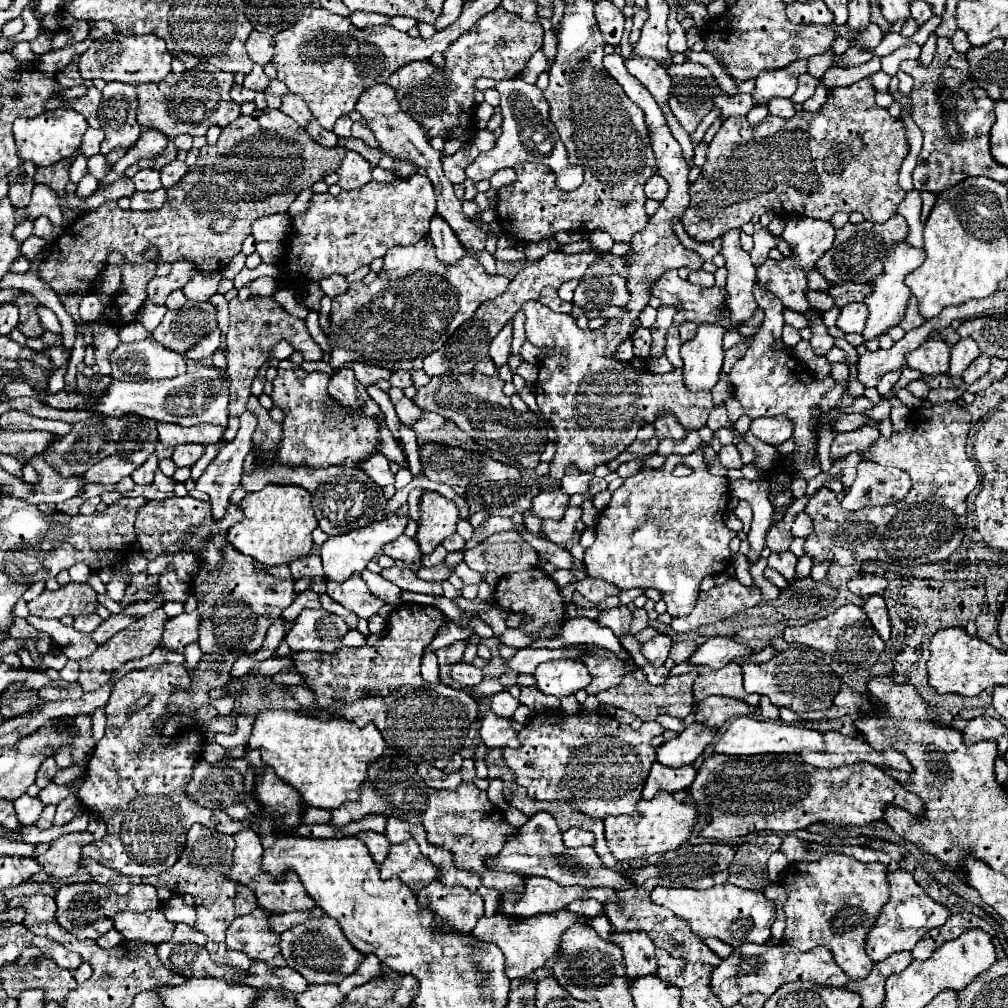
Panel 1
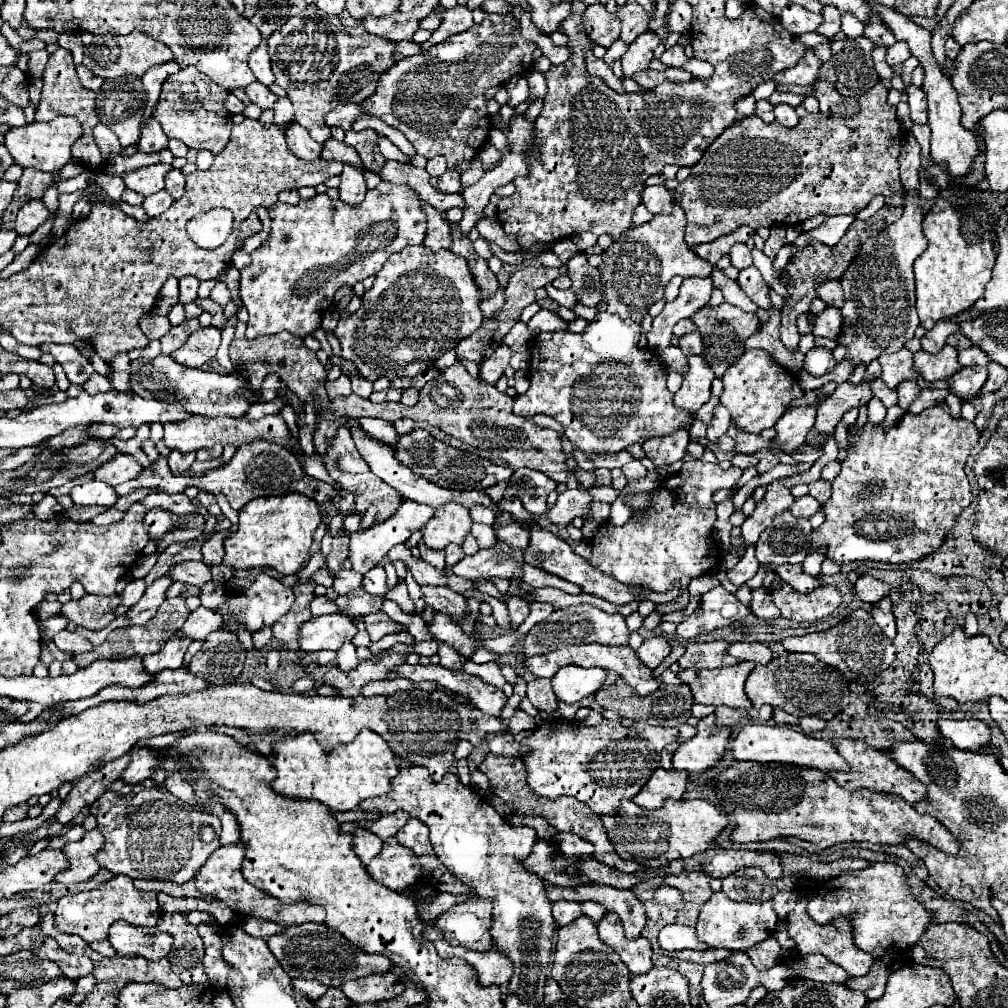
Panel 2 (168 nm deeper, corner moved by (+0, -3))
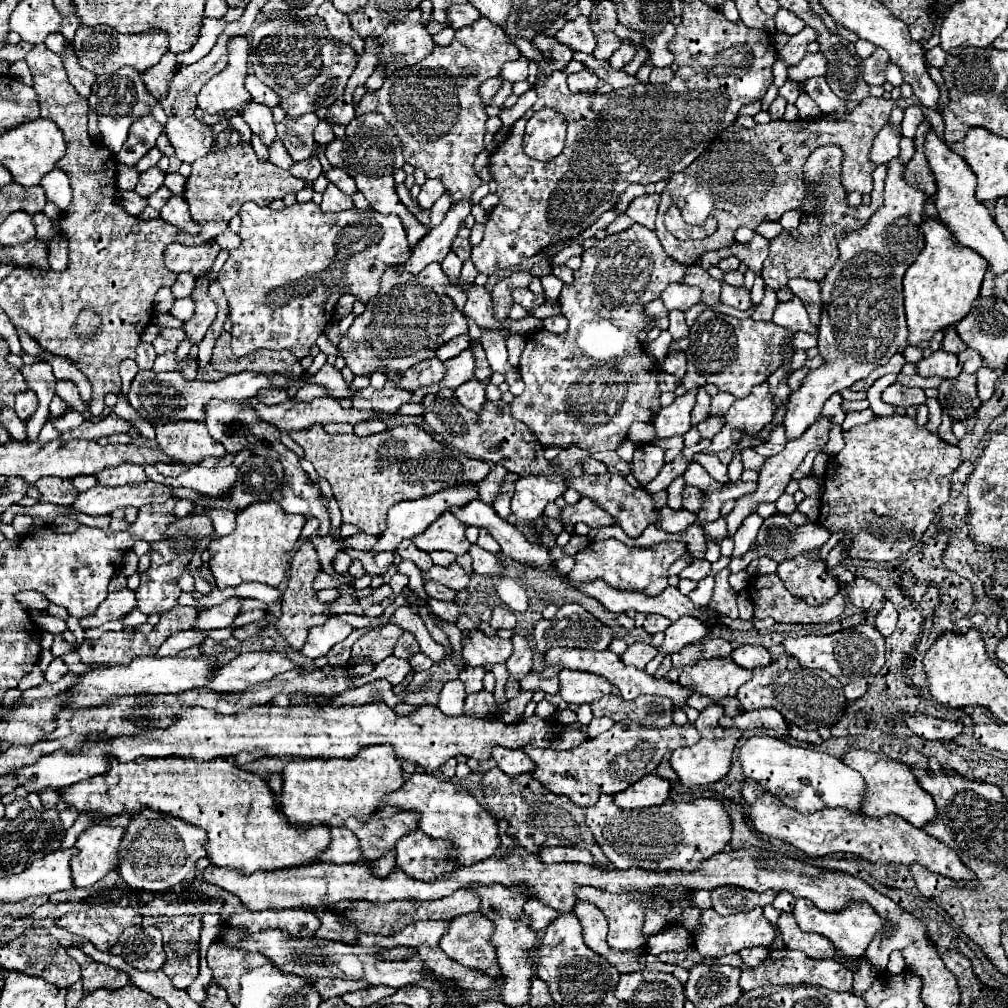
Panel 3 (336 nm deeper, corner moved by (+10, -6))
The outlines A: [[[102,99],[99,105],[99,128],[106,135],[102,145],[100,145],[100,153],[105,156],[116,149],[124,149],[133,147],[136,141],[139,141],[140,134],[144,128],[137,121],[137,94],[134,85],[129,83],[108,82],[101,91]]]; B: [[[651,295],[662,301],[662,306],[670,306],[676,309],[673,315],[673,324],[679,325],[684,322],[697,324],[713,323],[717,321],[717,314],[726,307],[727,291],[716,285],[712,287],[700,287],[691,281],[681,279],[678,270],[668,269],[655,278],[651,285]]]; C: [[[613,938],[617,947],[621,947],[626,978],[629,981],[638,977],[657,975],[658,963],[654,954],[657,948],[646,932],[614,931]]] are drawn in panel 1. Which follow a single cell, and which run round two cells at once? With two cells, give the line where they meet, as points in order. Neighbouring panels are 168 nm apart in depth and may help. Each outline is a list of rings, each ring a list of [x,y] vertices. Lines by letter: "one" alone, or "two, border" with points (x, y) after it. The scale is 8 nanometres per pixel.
A: one
B: one
C: one

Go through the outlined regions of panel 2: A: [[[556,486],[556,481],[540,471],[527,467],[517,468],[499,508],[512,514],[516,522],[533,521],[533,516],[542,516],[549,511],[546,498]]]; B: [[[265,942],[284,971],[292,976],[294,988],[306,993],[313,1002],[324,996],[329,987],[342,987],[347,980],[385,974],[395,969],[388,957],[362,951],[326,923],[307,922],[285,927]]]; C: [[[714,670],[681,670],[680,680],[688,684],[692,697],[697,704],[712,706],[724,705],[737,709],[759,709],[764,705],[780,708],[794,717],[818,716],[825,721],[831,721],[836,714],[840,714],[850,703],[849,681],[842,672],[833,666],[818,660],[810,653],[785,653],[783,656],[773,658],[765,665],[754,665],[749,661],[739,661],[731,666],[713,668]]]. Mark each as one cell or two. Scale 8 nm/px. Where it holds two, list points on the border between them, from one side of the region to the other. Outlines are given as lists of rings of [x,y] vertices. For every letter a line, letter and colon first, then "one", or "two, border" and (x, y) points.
A: two, border (505, 499), (513, 496), (517, 497), (523, 507), (533, 515)
B: two, border (293, 979), (315, 979), (328, 987)
C: two, border (755, 665), (744, 683), (744, 691), (752, 706)

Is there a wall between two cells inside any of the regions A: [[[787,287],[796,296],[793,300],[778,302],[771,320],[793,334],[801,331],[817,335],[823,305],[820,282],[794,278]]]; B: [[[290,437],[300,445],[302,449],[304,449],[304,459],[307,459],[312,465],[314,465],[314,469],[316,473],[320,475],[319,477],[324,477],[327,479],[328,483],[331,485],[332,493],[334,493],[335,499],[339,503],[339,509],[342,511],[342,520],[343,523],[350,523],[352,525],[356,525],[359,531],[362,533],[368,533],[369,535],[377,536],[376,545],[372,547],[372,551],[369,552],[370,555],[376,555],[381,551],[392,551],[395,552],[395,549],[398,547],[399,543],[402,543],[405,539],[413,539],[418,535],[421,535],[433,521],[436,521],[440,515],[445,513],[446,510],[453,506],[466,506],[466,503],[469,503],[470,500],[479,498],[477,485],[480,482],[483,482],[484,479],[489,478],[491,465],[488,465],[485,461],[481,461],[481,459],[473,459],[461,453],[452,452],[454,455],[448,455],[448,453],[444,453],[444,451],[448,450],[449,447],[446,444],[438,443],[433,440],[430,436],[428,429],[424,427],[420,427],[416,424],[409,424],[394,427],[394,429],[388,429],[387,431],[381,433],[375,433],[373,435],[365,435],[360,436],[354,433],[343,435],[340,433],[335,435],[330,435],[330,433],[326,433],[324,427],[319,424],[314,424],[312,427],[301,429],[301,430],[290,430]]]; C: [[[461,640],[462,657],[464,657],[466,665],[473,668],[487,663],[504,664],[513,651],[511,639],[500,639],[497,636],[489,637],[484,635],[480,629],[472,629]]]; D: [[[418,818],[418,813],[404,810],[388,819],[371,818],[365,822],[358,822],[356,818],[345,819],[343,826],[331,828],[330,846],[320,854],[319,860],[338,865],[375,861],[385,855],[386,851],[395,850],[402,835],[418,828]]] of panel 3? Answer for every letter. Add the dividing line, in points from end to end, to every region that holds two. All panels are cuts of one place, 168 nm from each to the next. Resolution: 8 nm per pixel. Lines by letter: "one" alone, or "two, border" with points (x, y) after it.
A: two, border (795, 296), (801, 300), (809, 320), (818, 326)
B: two, border (476, 486), (452, 486), (425, 496), (398, 500), (387, 510), (385, 529), (377, 536)
C: one
D: two, border (342, 826), (345, 826), (357, 838), (362, 858), (365, 861)

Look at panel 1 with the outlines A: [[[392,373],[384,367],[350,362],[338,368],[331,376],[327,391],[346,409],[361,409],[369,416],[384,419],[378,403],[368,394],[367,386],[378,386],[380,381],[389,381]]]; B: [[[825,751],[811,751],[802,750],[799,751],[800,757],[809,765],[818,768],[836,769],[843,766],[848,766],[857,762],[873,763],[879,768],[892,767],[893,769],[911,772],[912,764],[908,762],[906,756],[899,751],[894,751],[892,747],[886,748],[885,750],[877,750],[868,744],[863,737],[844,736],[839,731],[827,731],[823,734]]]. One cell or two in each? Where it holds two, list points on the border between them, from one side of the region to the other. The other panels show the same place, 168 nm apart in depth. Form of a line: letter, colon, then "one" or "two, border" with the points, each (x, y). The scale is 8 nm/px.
A: two, border (343, 368), (350, 368), (357, 379), (366, 386)
B: one

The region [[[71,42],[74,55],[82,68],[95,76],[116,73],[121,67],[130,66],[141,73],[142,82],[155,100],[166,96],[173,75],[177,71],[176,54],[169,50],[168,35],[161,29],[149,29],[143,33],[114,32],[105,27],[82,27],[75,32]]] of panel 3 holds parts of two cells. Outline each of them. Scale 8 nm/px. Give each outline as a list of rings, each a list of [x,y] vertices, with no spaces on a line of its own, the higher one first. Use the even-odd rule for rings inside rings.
[[[96,26],[78,28],[75,33],[74,40],[71,42],[74,55],[82,68],[95,76],[116,73],[124,66],[130,66],[142,74],[150,67],[154,67],[162,55],[169,51],[168,35],[161,29],[149,29],[143,33],[120,34],[111,28]]]
[[[169,50],[165,55],[162,55],[154,67],[150,67],[148,71],[141,74],[141,79],[153,98],[159,101],[161,97],[166,96],[167,89],[176,71],[176,54]]]

